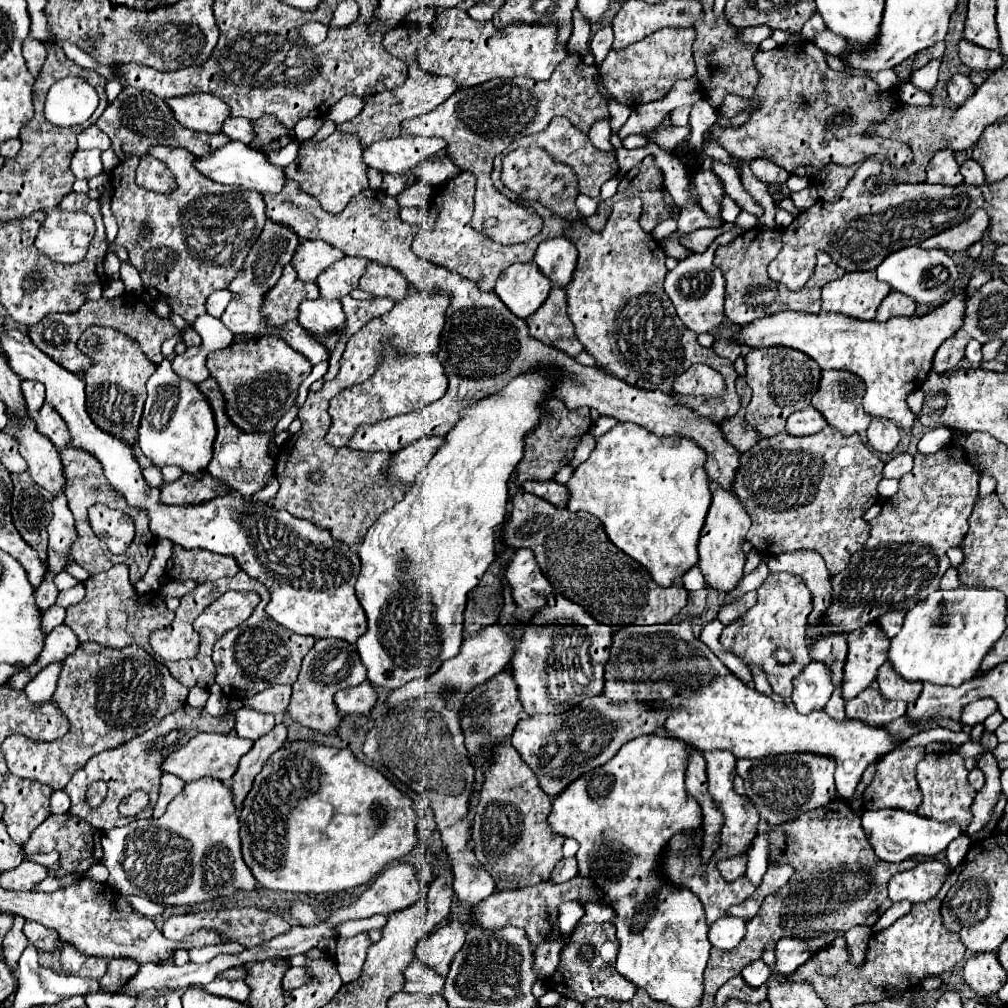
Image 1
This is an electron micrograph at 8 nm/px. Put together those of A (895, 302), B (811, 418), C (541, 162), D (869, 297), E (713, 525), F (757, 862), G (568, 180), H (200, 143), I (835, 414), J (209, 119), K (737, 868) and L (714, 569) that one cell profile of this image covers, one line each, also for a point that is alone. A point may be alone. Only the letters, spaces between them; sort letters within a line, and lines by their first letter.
A
B
C G
D
E L
F
H
I
J
K

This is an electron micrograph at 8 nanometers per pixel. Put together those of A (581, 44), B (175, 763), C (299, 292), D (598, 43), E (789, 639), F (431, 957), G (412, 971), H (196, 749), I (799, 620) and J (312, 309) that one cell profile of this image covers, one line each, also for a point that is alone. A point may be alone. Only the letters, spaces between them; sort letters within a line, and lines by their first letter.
A
B H
C
D
E I
F
G
J

